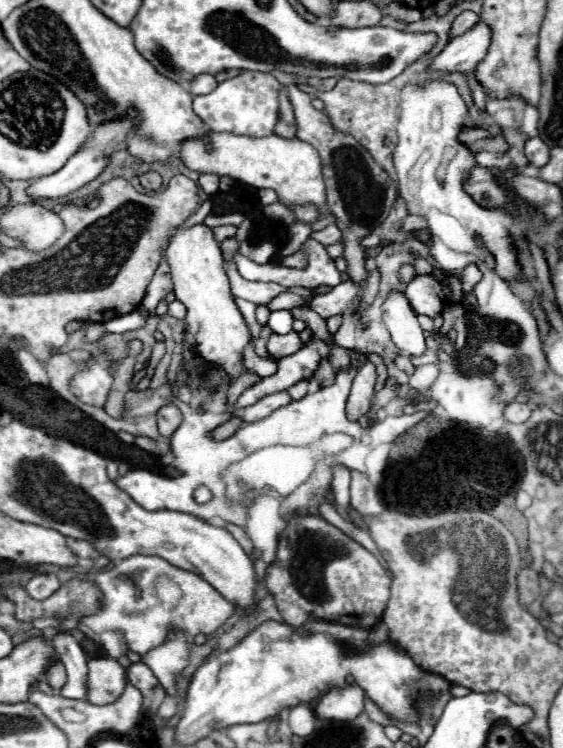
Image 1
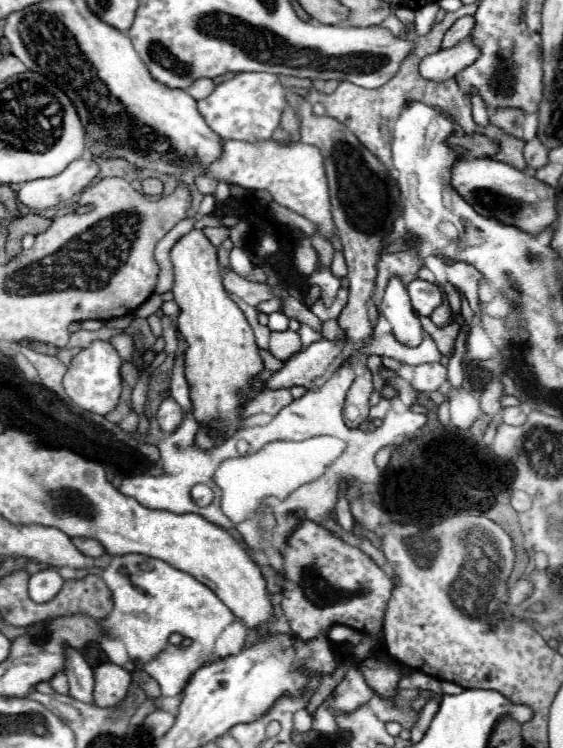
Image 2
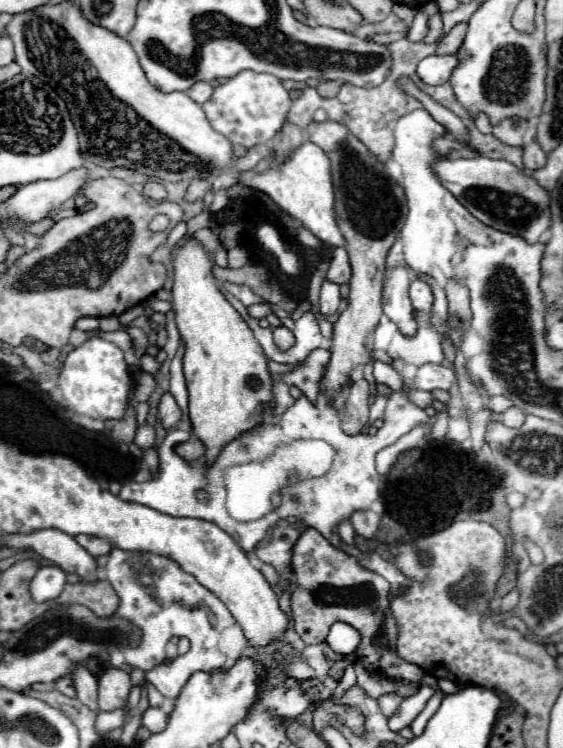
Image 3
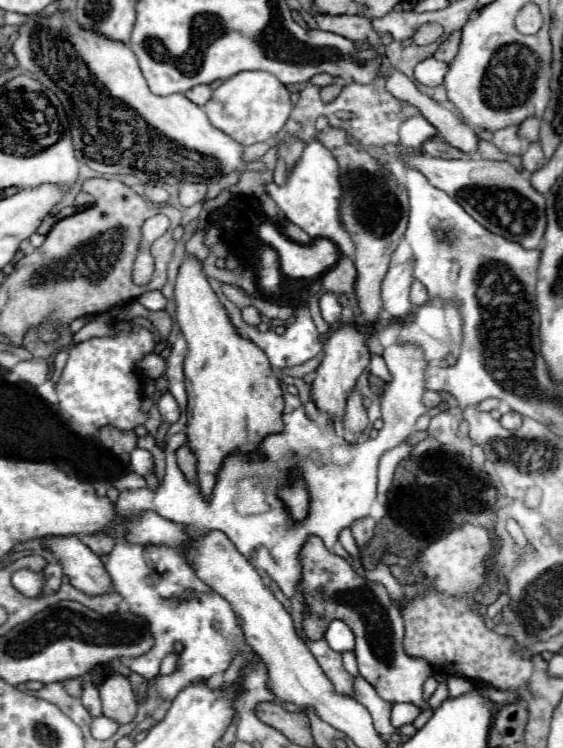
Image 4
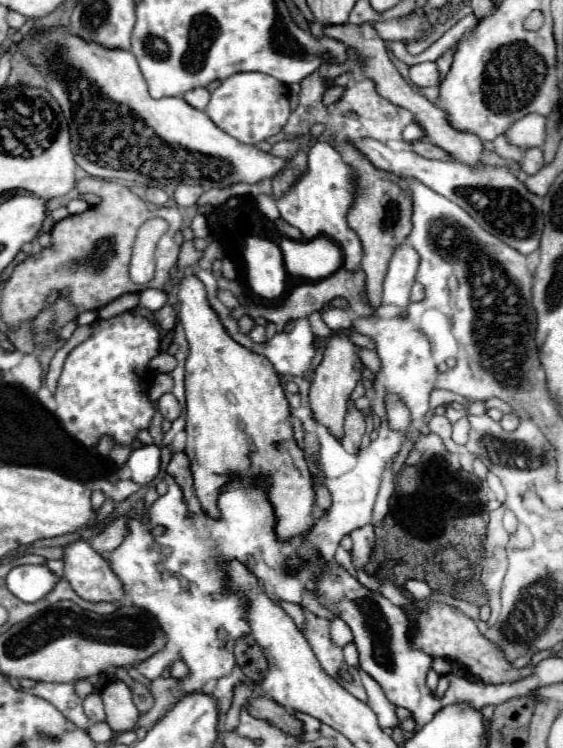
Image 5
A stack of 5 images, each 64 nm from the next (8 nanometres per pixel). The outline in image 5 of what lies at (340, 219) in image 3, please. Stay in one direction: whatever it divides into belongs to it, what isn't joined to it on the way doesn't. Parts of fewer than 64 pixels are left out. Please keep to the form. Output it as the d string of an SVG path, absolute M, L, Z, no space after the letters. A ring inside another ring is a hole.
M350 142L342 144L340 154L344 162L348 162L358 170L358 180L356 180L358 192L356 192L354 206L348 212L348 224L362 240L364 246L362 270L366 274L366 292L372 308L378 308L382 298L382 282L388 270L392 250L398 244L402 244L412 230L412 192L404 178L374 168L368 160L364 160L364 156ZM334 336L324 350L324 360L314 370L314 380L312 380L312 388L310 388L310 408L312 408L314 420L318 424L326 426L328 432L338 440L342 438L342 424L344 424L344 416L348 412L346 404L350 400L352 390L356 388L356 384L360 380L362 362L356 352L358 352L358 348L352 342L344 340L342 336Z

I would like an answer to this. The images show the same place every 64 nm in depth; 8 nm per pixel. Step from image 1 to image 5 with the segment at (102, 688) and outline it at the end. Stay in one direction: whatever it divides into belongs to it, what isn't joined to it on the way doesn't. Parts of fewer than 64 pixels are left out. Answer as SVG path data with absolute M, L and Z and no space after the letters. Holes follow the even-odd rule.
M112 682L102 690L102 702L106 708L106 722L112 732L134 730L140 718L138 708L132 702L132 692L124 682Z

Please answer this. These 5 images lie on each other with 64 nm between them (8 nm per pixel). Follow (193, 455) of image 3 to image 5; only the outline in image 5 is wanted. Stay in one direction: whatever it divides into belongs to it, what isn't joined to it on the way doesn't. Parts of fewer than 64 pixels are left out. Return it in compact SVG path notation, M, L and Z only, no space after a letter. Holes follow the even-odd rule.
M178 452L178 454L174 454L174 458L170 460L170 464L168 464L166 472L168 472L168 474L174 478L174 480L176 480L176 484L180 484L180 488L182 488L182 492L184 492L184 500L188 502L188 500L192 498L192 492L194 492L194 488L192 488L190 462L188 462L186 454L184 454L184 452Z

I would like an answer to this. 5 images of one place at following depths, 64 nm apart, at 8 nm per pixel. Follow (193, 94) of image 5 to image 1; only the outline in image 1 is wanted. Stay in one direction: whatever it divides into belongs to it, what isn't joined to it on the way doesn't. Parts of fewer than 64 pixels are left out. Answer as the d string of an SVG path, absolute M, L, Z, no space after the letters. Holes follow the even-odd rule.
M200 74L196 76L190 84L188 84L188 90L194 94L194 96L202 96L202 94L210 94L214 88L218 86L216 78L212 74Z

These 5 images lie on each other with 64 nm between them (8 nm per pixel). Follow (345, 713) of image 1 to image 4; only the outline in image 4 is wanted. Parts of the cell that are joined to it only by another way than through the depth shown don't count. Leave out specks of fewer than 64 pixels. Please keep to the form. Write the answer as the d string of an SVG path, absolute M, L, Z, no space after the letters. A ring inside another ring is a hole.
M310 538L304 544L300 562L304 570L302 594L310 610L310 616L304 618L306 636L310 640L320 638L326 632L326 626L340 618L356 636L356 660L360 676L364 676L384 700L392 704L408 702L418 706L420 712L426 712L428 700L424 700L422 694L424 680L430 676L432 666L426 660L408 656L404 652L404 618L400 616L400 608L388 598L384 586L360 578L346 560L328 552L320 538Z

